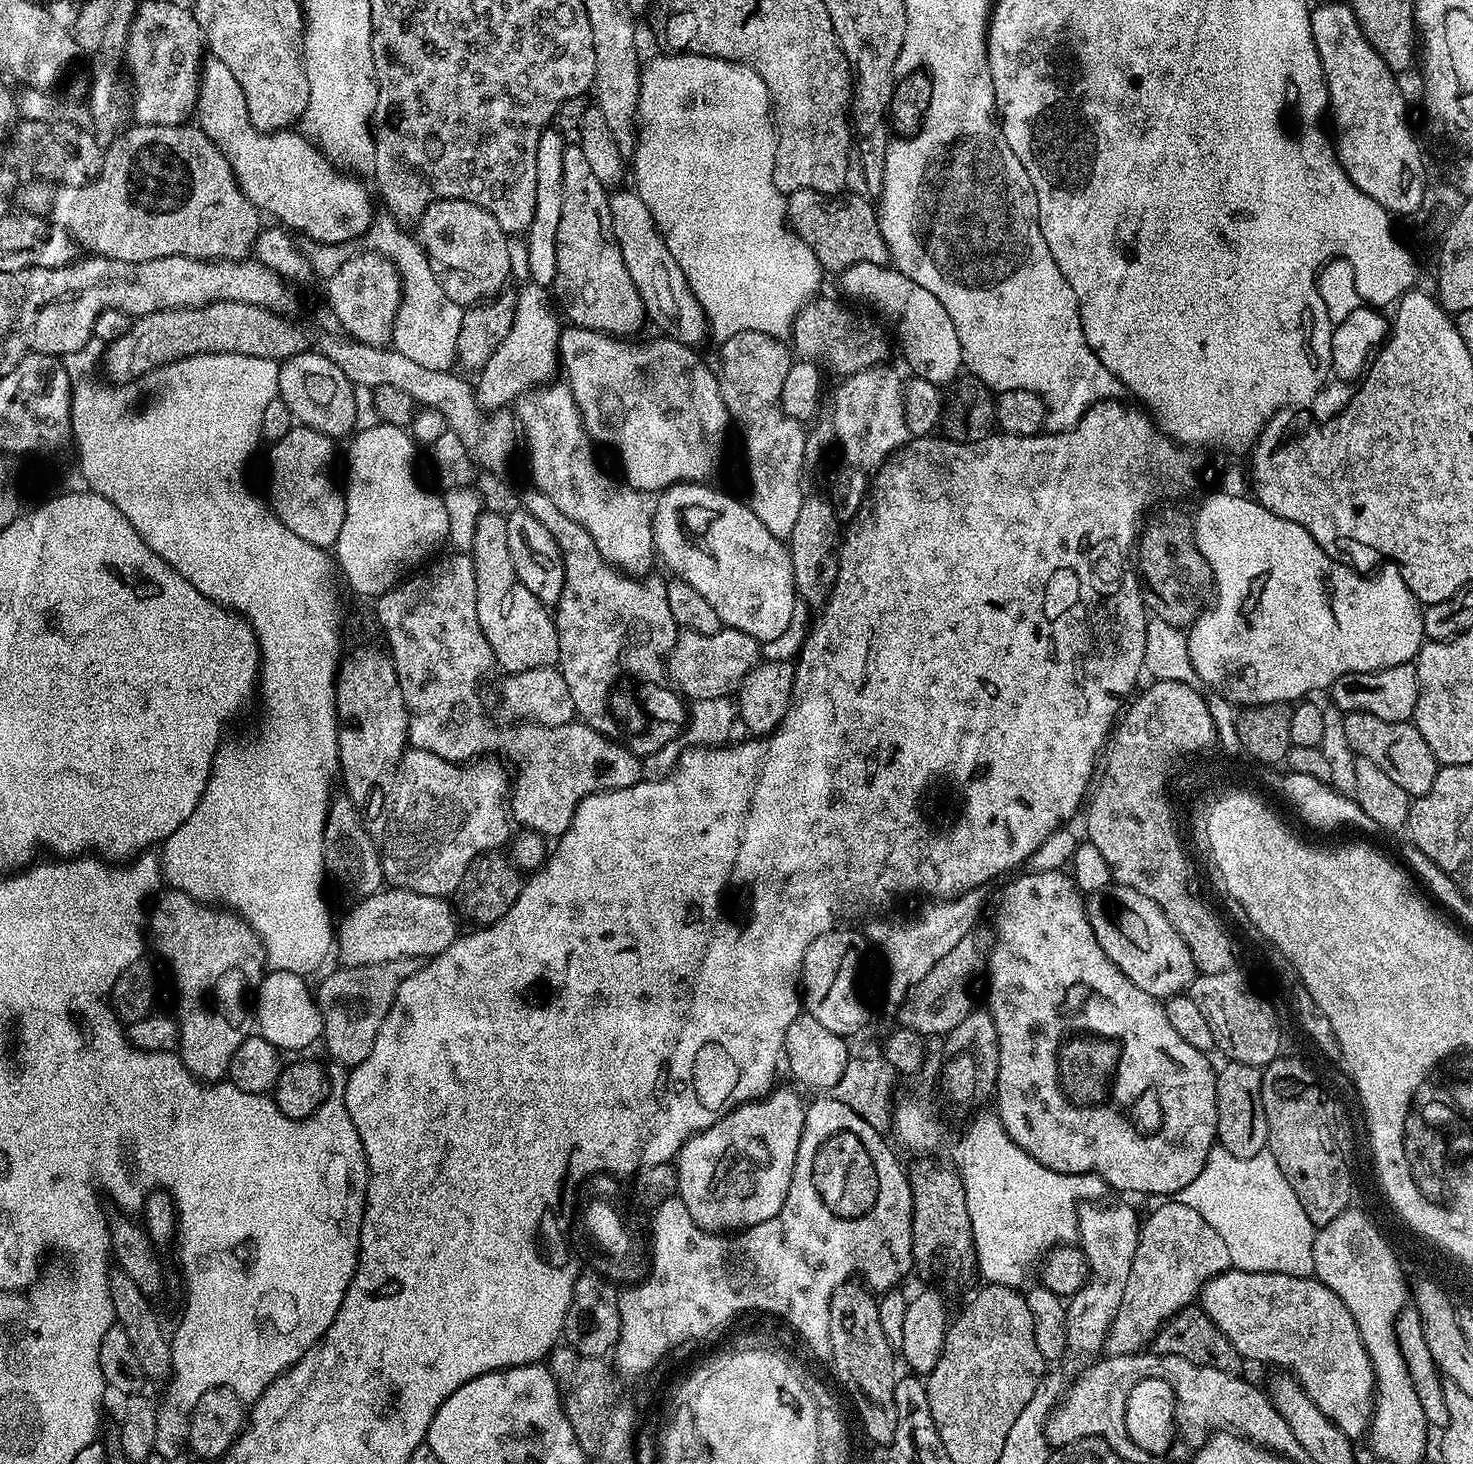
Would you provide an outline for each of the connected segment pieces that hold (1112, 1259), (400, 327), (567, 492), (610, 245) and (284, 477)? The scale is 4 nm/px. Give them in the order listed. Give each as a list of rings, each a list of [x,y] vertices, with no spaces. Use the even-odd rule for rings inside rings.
[[[1120,1204],[1117,1208],[1104,1208],[1101,1212],[1092,1212],[1088,1217],[1081,1219],[1078,1224],[1078,1247],[1081,1252],[1084,1253],[1084,1256],[1088,1260],[1088,1270],[1089,1270],[1089,1278],[1087,1284],[1084,1287],[1079,1288],[1079,1290],[1074,1293],[1066,1304],[1066,1315],[1064,1317],[1064,1335],[1066,1337],[1066,1344],[1069,1349],[1072,1348],[1076,1352],[1096,1352],[1105,1347],[1108,1331],[1110,1330],[1110,1326],[1114,1322],[1114,1318],[1118,1314],[1118,1306],[1122,1306],[1122,1294],[1126,1290],[1126,1278],[1130,1278],[1130,1266],[1134,1266],[1134,1250],[1138,1250],[1138,1238],[1140,1237],[1140,1225],[1141,1221],[1139,1219],[1136,1220],[1136,1212],[1132,1208],[1127,1208],[1126,1205]]]
[[[387,210],[381,211],[373,219],[371,228],[366,233],[366,240],[369,240],[371,251],[379,252],[386,259],[392,260],[394,266],[400,272],[400,284],[403,292],[403,300],[400,301],[400,308],[397,310],[395,320],[395,331],[399,334],[393,335],[390,340],[391,347],[396,348],[402,354],[406,354],[411,361],[418,362],[421,366],[426,366],[431,370],[446,371],[457,363],[456,347],[458,346],[458,330],[462,330],[462,314],[464,308],[458,302],[446,298],[446,290],[440,285],[440,278],[435,268],[428,260],[428,255],[424,253],[424,247],[420,245],[419,239],[412,236],[411,231],[402,230],[401,225],[396,223],[394,217]]]
[[[547,382],[539,387],[531,388],[514,400],[514,415],[518,425],[519,435],[522,437],[522,444],[528,447],[528,468],[532,471],[531,483],[562,514],[567,514],[574,518],[594,538],[594,546],[598,546],[598,554],[606,558],[613,566],[622,572],[629,574],[644,574],[654,561],[654,545],[652,542],[652,513],[649,505],[644,505],[645,493],[625,484],[623,479],[611,476],[606,469],[600,465],[600,460],[596,457],[598,451],[588,431],[584,429],[584,424],[580,420],[580,411],[574,402],[572,392],[568,389],[567,383]]]
[[[576,142],[569,143],[564,150],[562,190],[562,218],[559,219],[557,234],[557,274],[550,287],[555,303],[561,313],[564,311],[572,319],[569,321],[575,327],[589,328],[591,332],[607,332],[617,338],[635,337],[632,335],[646,324],[644,303],[634,286],[634,278],[630,278],[630,272],[626,270],[626,262],[622,262],[616,241],[606,231],[606,226],[612,223],[608,209],[609,193],[604,184],[594,178],[590,165],[586,163],[586,154],[582,154]]]
[[[293,426],[286,438],[275,441],[268,452],[268,464],[272,467],[272,473],[268,476],[267,503],[272,513],[275,514],[298,538],[310,542],[314,546],[325,550],[335,549],[338,542],[338,534],[342,530],[342,521],[346,519],[346,506],[341,485],[336,485],[336,472],[332,469],[332,463],[336,460],[336,448],[333,437],[322,434],[313,428]]]

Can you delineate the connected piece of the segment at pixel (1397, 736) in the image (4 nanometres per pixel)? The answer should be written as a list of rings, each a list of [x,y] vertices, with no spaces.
[[[1349,712],[1344,717],[1344,725],[1346,738],[1357,757],[1374,762],[1374,766],[1386,770],[1391,780],[1398,782],[1398,786],[1402,786],[1409,797],[1426,794],[1426,790],[1434,786],[1438,761],[1426,744],[1426,738],[1422,738],[1422,734],[1416,729],[1415,723],[1382,722],[1382,718],[1374,718],[1374,714]]]

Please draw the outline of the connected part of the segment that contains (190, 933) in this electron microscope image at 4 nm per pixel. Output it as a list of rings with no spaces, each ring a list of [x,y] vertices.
[[[161,891],[150,908],[150,944],[160,951],[161,958],[168,963],[176,979],[176,992],[180,995],[180,1001],[174,1009],[180,1025],[178,1055],[193,1076],[205,1082],[220,1082],[228,1075],[234,1050],[238,1050],[240,1043],[254,1028],[254,1020],[250,1015],[250,988],[248,992],[248,980],[244,972],[265,971],[264,941],[235,912],[223,906],[209,906],[185,892],[167,891]]]

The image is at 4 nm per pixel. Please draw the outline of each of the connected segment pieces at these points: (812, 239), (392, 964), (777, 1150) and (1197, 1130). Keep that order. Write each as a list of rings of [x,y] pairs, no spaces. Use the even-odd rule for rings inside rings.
[[[807,188],[794,190],[786,196],[788,227],[806,242],[806,246],[810,246],[810,250],[814,250],[814,258],[818,258],[825,273],[839,274],[858,262],[888,264],[890,260],[873,201],[863,195],[848,195],[827,196]]]
[[[405,956],[402,960],[378,962],[377,964],[363,964],[353,968],[340,966],[337,967],[337,972],[330,973],[321,982],[320,989],[318,987],[315,989],[316,1004],[320,1008],[324,1023],[322,1044],[328,1047],[329,1054],[338,1063],[355,1066],[361,1064],[370,1055],[370,1050],[374,1050],[374,1038],[378,1038],[378,1030],[382,1022],[386,1022],[386,1014],[394,1002],[398,986],[402,986],[402,982],[406,982],[406,978],[410,978],[410,974],[417,972],[421,966],[421,961],[415,956]]]
[[[795,1087],[779,1088],[759,1100],[738,1105],[721,1120],[690,1137],[680,1148],[674,1161],[678,1170],[678,1195],[682,1202],[686,1202],[690,1218],[694,1218],[700,1228],[717,1234],[732,1234],[758,1226],[758,1222],[766,1222],[766,1218],[774,1218],[774,1214],[782,1210],[794,1178],[794,1162],[804,1129],[806,1104],[800,1101]]]
[[[1067,871],[1028,872],[1017,880],[1012,880],[996,896],[996,913],[992,916],[991,931],[994,933],[991,949],[986,957],[986,976],[988,972],[988,1001],[986,1007],[994,1018],[998,1030],[998,1074],[996,1075],[996,1107],[994,1112],[1002,1122],[1006,1134],[1026,1154],[1042,1166],[1055,1172],[1065,1172],[1069,1176],[1095,1174],[1104,1181],[1109,1189],[1117,1188],[1120,1192],[1149,1192],[1156,1198],[1172,1198],[1178,1190],[1190,1186],[1206,1158],[1217,1143],[1218,1106],[1216,1105],[1216,1072],[1209,1057],[1194,1050],[1166,1018],[1164,1004],[1157,997],[1146,994],[1130,978],[1114,966],[1114,962],[1104,950],[1088,921],[1085,897]]]

